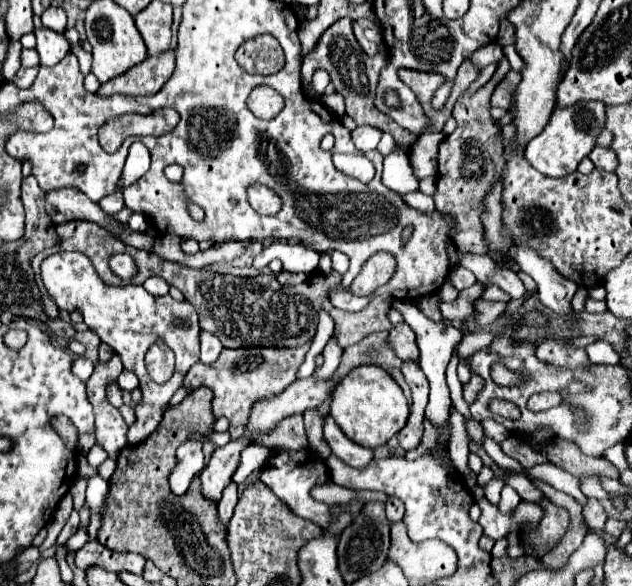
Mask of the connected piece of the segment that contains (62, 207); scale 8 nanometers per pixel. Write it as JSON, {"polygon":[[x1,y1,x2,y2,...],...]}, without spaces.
{"polygon":[[54,189,46,193,46,213,52,219,54,225,84,219,98,223,100,227,106,225,118,225,110,215,106,215,98,203,90,201,84,193,78,189]]}

